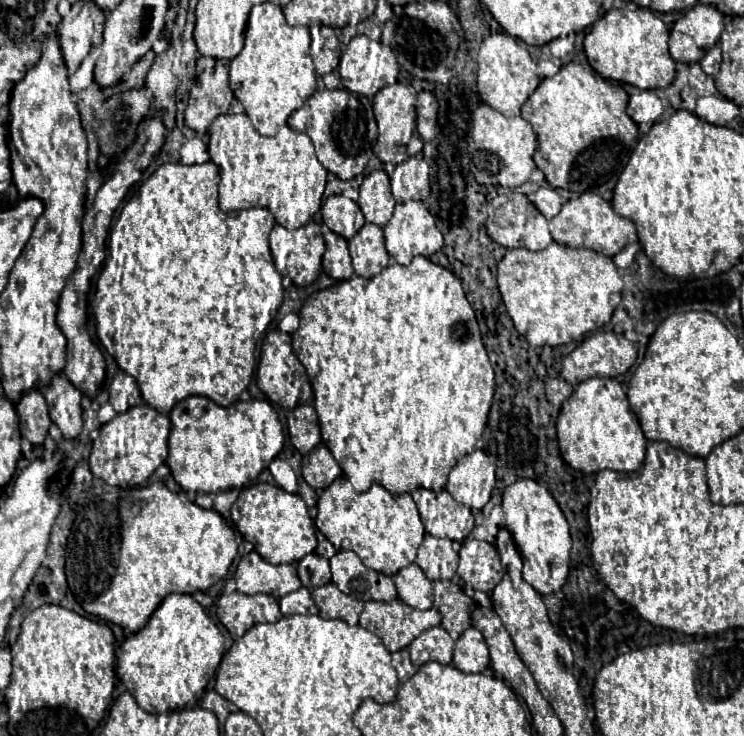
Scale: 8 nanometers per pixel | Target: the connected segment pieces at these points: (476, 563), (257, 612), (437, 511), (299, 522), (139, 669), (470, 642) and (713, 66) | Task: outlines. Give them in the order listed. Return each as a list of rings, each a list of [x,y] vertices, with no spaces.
[[[470,538],[462,544],[458,554],[458,574],[462,576],[464,584],[480,592],[492,592],[492,588],[500,582],[504,572],[494,544]]]
[[[240,592],[222,596],[216,608],[216,616],[234,636],[242,636],[250,626],[258,622],[276,622],[282,618],[278,600],[270,594],[250,596]]]
[[[418,488],[412,496],[418,498],[416,504],[428,534],[448,540],[464,540],[474,528],[472,510],[458,504],[446,490],[432,492]]]
[[[260,482],[244,488],[232,504],[232,522],[238,526],[238,532],[254,544],[254,550],[270,564],[298,562],[316,548],[316,536],[312,532],[312,520],[304,498],[282,490],[280,486]]]
[[[170,594],[162,600],[148,624],[126,638],[116,658],[116,674],[138,706],[150,714],[194,708],[200,690],[216,672],[224,636],[204,608],[190,594]]]
[[[470,626],[458,640],[454,650],[454,664],[464,672],[484,672],[490,664],[488,646],[482,632]]]
[[[714,46],[712,50],[708,50],[704,54],[704,58],[700,60],[700,66],[706,74],[716,74],[718,68],[720,68],[720,62],[722,62],[722,54],[720,54],[720,46]]]

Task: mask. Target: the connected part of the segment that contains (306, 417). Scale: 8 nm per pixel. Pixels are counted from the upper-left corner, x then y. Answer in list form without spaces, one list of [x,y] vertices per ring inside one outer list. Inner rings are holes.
[[[312,404],[296,406],[288,416],[288,432],[292,446],[306,456],[320,442],[318,414]]]

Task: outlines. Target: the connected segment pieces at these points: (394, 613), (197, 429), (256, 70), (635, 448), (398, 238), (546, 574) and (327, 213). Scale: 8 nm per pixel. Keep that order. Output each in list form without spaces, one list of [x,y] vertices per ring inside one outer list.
[[[392,600],[392,602],[364,602],[364,612],[360,614],[360,626],[366,630],[374,632],[386,646],[388,652],[398,652],[400,648],[406,648],[420,632],[438,626],[440,624],[440,612],[436,608],[430,610],[416,610],[406,606],[402,600]]]
[[[190,396],[174,406],[170,420],[172,420],[172,434],[168,440],[170,448],[168,468],[176,484],[190,492],[222,492],[230,488],[244,488],[274,460],[274,456],[282,451],[286,440],[284,427],[274,408],[266,400],[240,402],[232,412],[216,406],[214,402],[208,402],[202,396]]]
[[[272,2],[254,6],[248,18],[244,48],[230,60],[230,88],[244,106],[256,132],[274,136],[278,128],[286,126],[290,114],[318,90],[308,28],[288,26],[282,8]]]
[[[594,376],[580,382],[574,394],[564,400],[558,420],[558,448],[568,466],[580,472],[596,472],[612,468],[618,472],[634,472],[642,468],[646,458],[644,432],[630,410],[622,384],[608,376]]]
[[[418,200],[396,202],[394,216],[384,226],[384,238],[386,238],[386,248],[388,248],[390,256],[398,264],[410,264],[414,256],[430,256],[432,252],[436,252],[442,246],[442,232],[436,228],[434,218]]]
[[[520,478],[504,490],[502,508],[506,514],[506,530],[512,534],[522,560],[522,578],[540,594],[550,594],[560,590],[568,577],[568,556],[572,548],[568,522],[564,520],[558,504],[550,492],[540,486],[536,480]]]
[[[332,194],[324,200],[322,218],[332,232],[344,236],[346,240],[350,240],[364,224],[362,210],[354,200],[346,198],[344,194]]]

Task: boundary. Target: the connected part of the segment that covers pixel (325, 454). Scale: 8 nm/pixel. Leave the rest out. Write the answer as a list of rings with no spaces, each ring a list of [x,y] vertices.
[[[318,444],[306,460],[306,466],[302,468],[304,480],[314,488],[314,490],[322,490],[326,488],[336,476],[342,474],[340,464],[334,460],[334,456],[330,454],[330,450],[326,448],[326,444]]]

